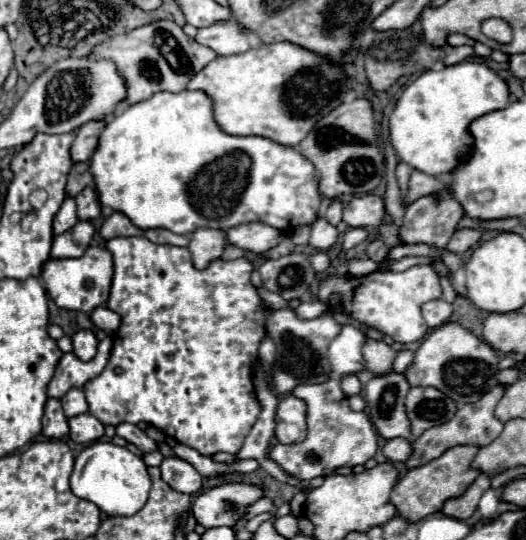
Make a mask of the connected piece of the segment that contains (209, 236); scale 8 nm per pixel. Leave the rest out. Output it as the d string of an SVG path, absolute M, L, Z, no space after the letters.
M197 228L191 236L189 252L197 268L205 268L211 260L219 258L225 248L225 232L215 228Z

